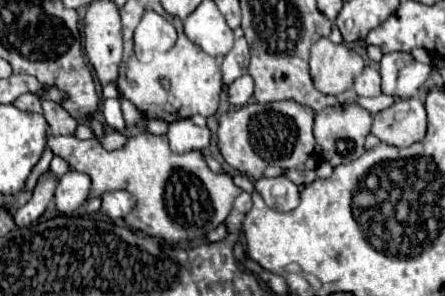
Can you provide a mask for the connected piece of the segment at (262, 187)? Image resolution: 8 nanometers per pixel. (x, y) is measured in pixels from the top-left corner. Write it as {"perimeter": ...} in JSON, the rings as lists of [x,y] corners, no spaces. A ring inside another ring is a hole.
{"perimeter":[[[263,177],[261,181],[255,181],[255,187],[265,203],[275,211],[293,211],[299,205],[299,189],[287,177]]]}

